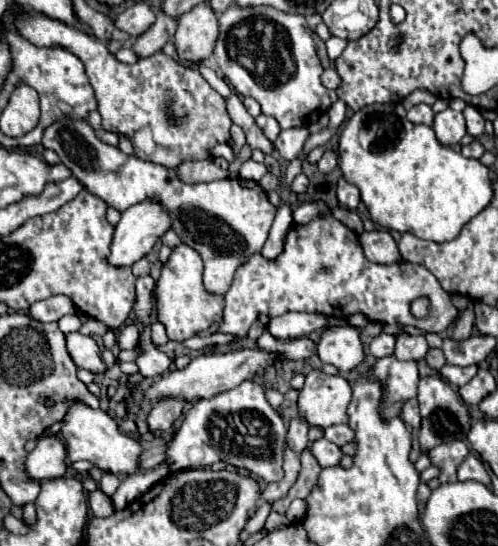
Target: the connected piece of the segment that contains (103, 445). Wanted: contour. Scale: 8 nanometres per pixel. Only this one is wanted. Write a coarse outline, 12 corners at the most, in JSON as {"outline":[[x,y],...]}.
{"outline":[[74,400],[62,418],[66,462],[134,474],[142,446]]}

